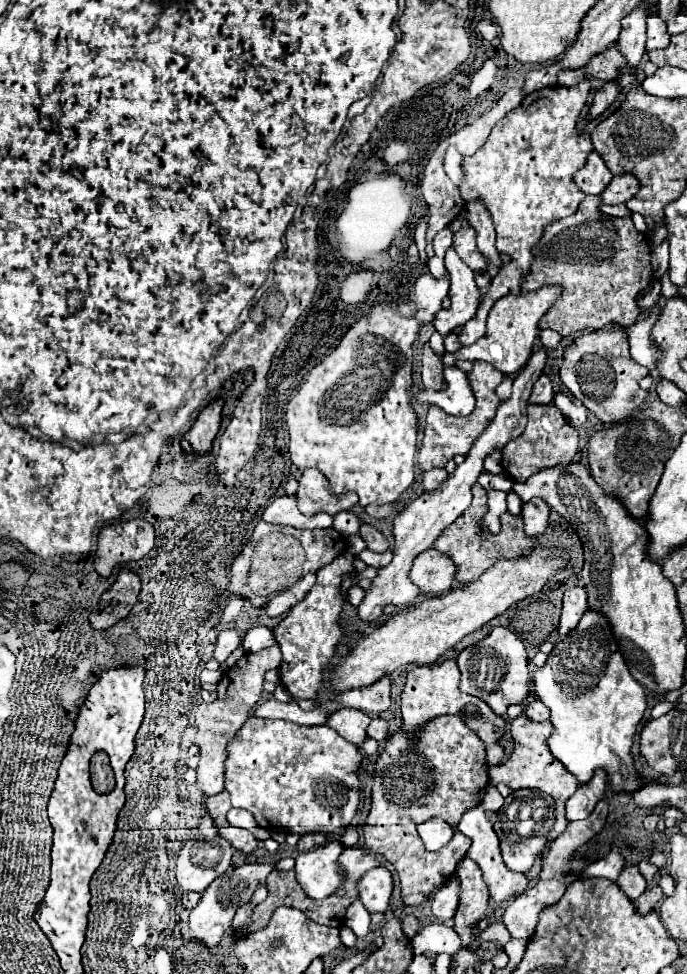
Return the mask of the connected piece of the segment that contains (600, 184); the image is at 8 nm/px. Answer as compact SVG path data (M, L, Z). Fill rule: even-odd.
M590 152L590 156L586 158L586 166L578 170L578 174L574 174L574 182L584 194L602 194L604 188L610 184L610 180L612 172L606 168L600 154L596 152Z

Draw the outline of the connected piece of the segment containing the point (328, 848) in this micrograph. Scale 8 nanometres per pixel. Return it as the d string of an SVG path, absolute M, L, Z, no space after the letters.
M328 842L296 856L298 884L310 898L322 900L342 886L344 874L338 866L338 856L342 850L344 848L340 842Z

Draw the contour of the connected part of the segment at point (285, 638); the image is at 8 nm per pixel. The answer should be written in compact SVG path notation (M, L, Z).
M346 552L334 558L330 566L320 568L316 572L316 584L306 594L306 598L298 602L288 612L288 616L272 630L284 656L282 666L280 666L280 672L282 672L280 682L290 690L290 694L294 694L294 702L309 698L316 699L318 688L322 688L324 670L330 666L336 654L334 646L342 638L338 618L346 602L346 596L340 596L340 584L342 584L342 574L354 570L352 562L354 562L354 556Z

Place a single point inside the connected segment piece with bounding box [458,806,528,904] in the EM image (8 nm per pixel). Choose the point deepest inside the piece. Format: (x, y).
(504, 884)

